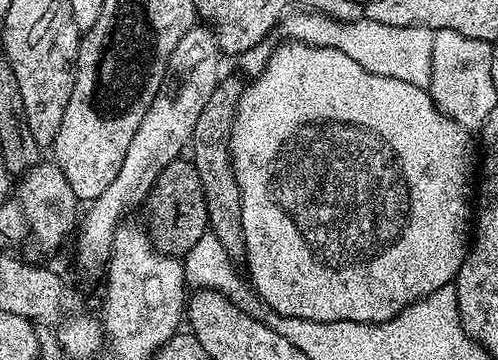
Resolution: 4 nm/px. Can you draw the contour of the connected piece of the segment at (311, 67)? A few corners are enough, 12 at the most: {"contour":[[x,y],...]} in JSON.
{"contour":[[285,41],[230,148],[273,314],[389,322],[470,245],[469,131]]}

